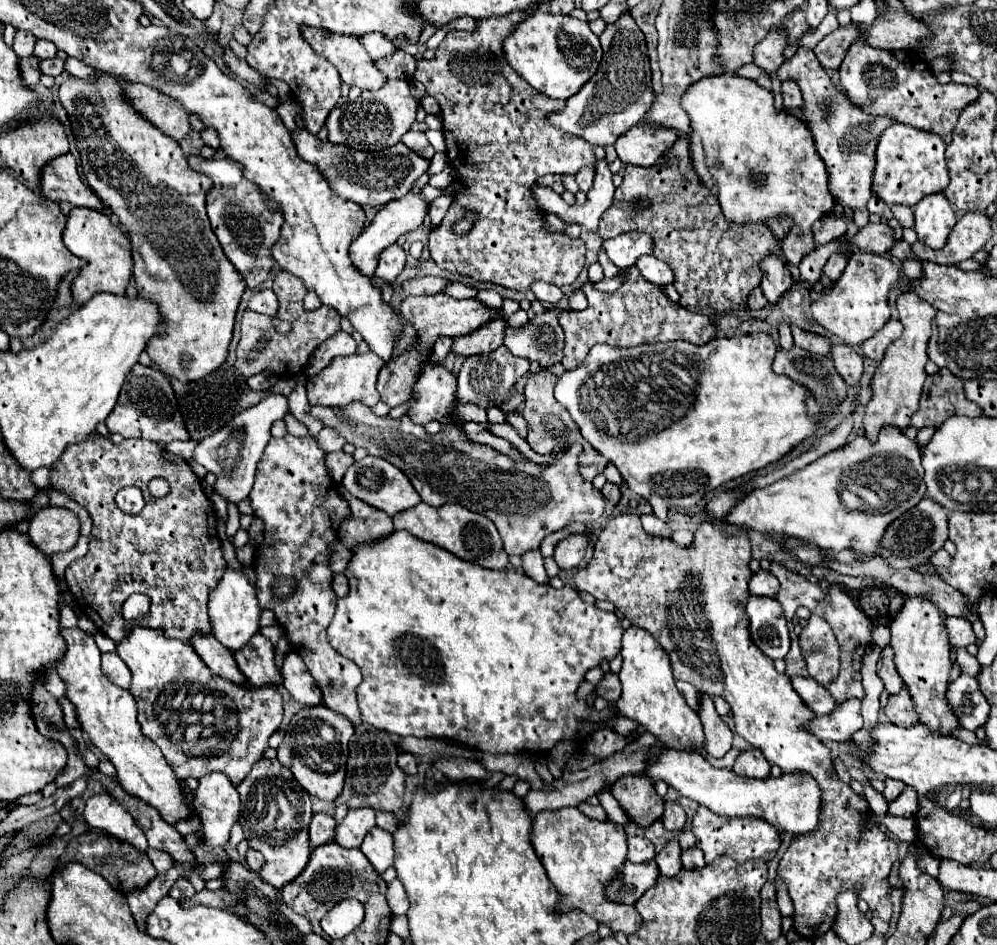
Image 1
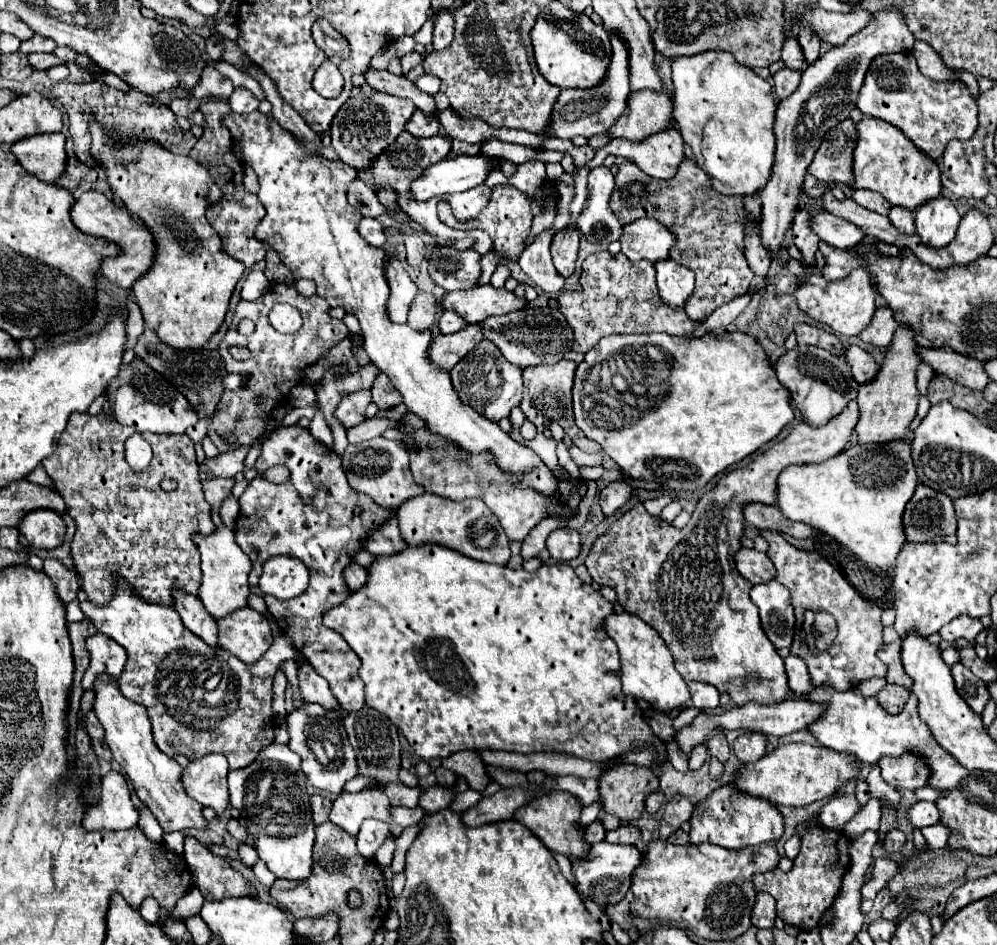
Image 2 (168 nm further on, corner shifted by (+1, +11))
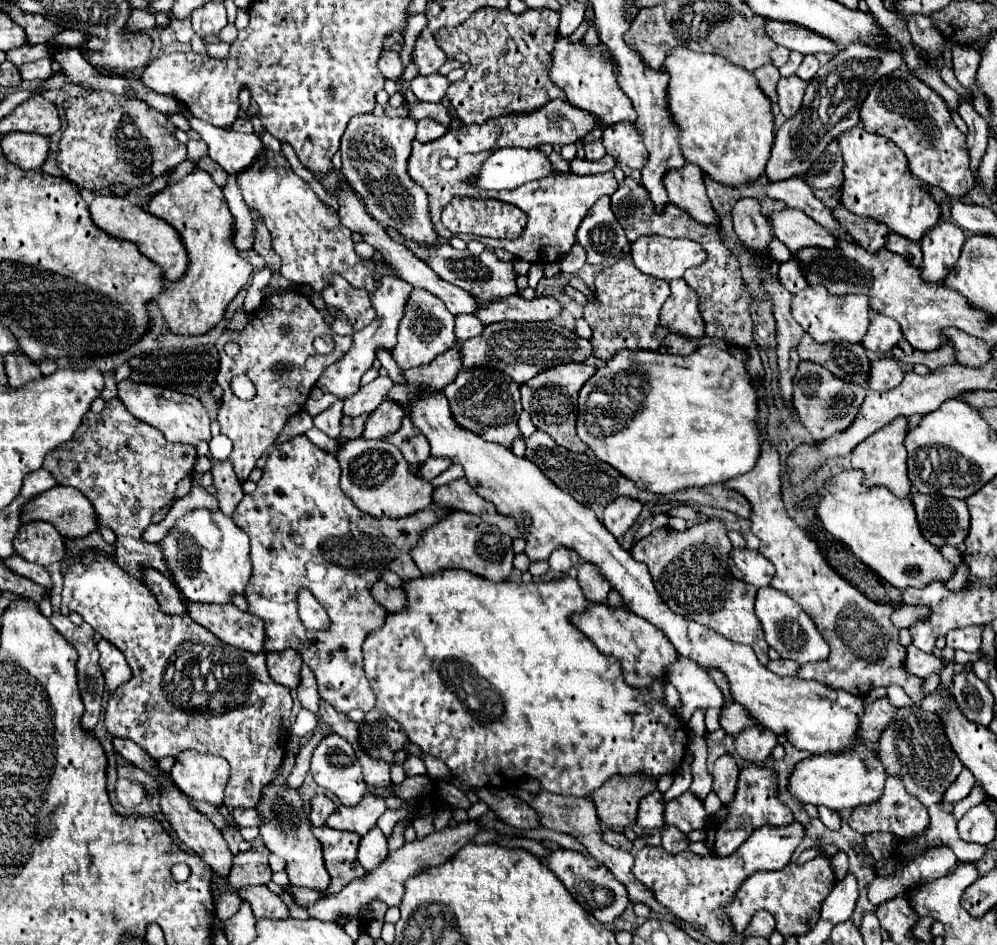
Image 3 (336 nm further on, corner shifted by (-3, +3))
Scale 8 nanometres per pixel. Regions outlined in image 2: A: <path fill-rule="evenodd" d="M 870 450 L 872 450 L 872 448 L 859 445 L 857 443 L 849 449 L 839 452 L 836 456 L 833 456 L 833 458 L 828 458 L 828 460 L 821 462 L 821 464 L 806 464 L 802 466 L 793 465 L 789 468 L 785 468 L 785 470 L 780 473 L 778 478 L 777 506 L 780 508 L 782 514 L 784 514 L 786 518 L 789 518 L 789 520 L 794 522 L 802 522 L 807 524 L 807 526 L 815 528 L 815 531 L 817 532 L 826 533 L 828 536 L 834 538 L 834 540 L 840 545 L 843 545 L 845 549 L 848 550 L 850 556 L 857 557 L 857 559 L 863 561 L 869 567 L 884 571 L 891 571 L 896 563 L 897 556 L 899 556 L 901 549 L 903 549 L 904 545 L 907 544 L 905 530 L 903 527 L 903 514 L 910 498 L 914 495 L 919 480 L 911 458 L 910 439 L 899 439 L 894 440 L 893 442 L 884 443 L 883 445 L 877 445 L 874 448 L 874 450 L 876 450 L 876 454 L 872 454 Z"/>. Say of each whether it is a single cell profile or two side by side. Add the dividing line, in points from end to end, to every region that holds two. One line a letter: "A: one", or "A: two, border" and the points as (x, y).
A: one

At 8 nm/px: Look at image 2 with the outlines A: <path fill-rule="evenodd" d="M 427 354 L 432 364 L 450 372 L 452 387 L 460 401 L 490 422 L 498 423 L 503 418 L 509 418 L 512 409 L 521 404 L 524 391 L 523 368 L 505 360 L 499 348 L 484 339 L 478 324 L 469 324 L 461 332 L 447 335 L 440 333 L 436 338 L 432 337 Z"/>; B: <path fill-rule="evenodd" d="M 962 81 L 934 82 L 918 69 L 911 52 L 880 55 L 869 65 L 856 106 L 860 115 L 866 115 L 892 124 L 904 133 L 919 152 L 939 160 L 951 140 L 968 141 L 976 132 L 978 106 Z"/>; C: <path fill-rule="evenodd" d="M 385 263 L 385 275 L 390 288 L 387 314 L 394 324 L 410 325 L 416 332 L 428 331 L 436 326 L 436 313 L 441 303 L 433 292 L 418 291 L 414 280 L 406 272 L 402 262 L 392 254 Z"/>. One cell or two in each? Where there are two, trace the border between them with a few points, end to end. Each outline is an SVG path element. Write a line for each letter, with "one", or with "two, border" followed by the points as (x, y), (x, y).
A: two, border (483, 339), (465, 355), (448, 370)
B: one
C: two, border (418, 291), (409, 303), (406, 316), (407, 322)

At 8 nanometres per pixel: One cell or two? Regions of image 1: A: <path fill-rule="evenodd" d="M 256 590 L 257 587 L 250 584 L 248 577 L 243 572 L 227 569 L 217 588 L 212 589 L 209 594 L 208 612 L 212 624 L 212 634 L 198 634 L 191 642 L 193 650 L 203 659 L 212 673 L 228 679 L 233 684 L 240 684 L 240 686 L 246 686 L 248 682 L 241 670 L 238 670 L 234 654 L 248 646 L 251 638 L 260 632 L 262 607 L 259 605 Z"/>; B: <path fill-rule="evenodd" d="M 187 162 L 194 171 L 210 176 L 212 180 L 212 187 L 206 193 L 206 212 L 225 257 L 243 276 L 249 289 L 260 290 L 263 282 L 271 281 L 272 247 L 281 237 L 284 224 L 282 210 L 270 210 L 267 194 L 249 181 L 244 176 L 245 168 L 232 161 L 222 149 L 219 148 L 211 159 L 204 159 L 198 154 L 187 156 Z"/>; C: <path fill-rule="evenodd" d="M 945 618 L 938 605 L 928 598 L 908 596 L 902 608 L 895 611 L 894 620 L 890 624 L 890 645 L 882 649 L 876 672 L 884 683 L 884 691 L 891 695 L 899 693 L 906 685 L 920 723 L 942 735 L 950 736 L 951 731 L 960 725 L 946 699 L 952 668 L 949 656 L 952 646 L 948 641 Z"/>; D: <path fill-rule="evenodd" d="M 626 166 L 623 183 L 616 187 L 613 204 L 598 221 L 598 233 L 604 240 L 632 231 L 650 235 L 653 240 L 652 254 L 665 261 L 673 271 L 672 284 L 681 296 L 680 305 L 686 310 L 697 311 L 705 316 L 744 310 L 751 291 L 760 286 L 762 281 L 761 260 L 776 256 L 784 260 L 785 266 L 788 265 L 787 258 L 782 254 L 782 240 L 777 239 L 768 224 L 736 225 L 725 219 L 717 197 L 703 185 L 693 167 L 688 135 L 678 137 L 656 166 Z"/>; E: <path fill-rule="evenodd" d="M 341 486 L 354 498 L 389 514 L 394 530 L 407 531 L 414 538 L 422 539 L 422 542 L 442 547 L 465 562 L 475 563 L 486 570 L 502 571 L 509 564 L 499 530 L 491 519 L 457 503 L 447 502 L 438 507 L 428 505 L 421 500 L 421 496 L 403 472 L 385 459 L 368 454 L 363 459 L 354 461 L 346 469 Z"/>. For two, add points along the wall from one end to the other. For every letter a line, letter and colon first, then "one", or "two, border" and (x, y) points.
A: two, border (212, 633), (212, 636), (218, 642), (234, 653)
B: one
C: two, border (890, 645), (896, 671), (905, 684)
D: one
E: two, border (421, 501), (414, 506), (395, 513), (391, 517)

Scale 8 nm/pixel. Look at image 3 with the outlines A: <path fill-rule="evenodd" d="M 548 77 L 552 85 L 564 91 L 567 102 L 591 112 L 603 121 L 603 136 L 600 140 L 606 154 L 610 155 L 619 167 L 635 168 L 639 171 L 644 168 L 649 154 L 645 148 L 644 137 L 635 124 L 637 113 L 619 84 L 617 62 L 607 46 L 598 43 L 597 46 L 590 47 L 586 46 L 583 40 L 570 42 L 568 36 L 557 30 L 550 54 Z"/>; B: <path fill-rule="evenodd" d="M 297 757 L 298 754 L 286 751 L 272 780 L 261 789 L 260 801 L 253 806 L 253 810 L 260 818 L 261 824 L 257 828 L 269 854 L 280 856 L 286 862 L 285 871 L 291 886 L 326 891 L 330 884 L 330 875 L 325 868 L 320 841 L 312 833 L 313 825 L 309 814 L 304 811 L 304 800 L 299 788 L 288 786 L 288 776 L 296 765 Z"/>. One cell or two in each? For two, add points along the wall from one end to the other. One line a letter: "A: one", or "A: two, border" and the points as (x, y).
A: two, border (634, 122), (621, 120), (603, 127)
B: one

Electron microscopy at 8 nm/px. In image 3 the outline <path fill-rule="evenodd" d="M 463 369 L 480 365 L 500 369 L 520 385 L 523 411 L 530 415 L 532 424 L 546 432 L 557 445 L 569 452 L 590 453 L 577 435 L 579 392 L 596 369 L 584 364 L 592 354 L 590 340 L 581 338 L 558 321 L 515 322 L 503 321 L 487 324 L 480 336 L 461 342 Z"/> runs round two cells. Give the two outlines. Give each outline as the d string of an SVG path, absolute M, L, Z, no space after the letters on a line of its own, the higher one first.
M503 321L487 324L480 336L461 342L463 369L480 365L483 368L500 369L518 385L527 380L559 367L562 364L584 363L592 354L590 340L581 338L575 331L568 330L558 321L515 322Z
M584 363L562 364L540 372L539 375L520 385L523 411L530 415L534 427L546 432L557 445L569 452L590 453L588 445L578 438L576 423L580 389L595 374L596 369Z

